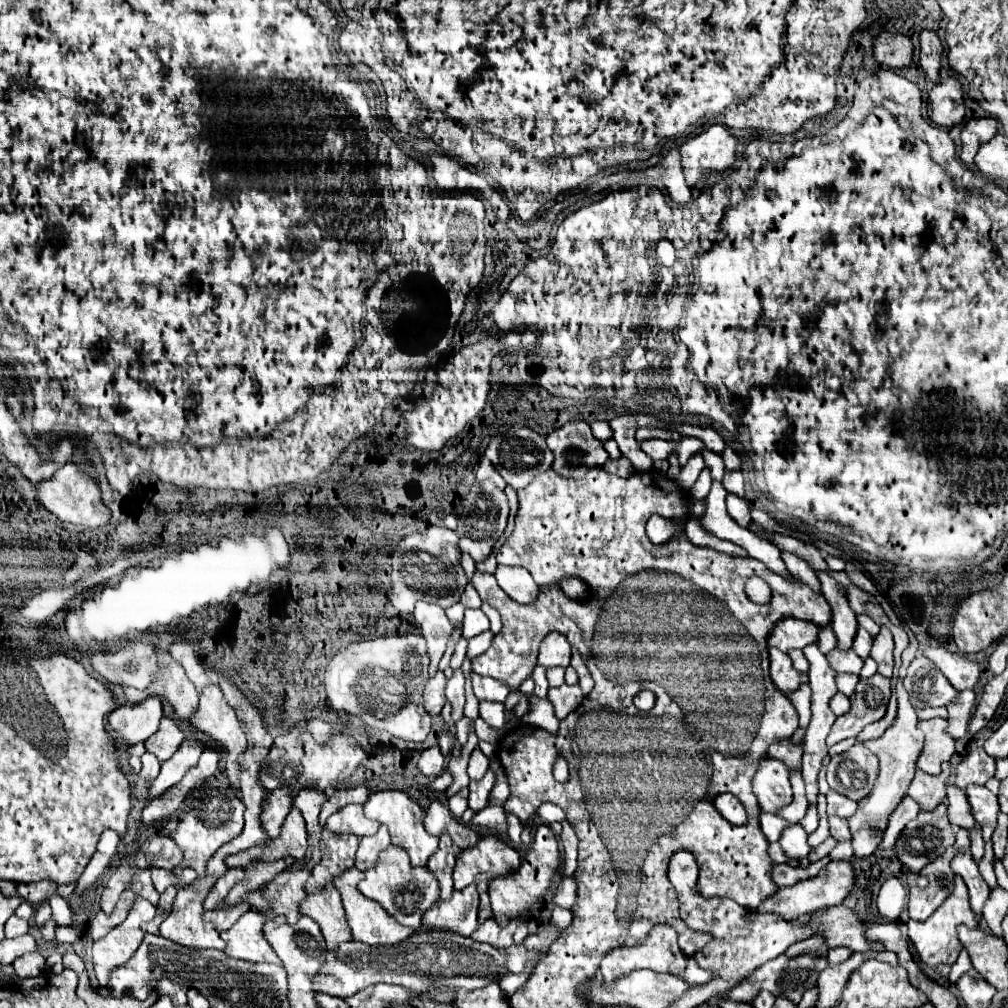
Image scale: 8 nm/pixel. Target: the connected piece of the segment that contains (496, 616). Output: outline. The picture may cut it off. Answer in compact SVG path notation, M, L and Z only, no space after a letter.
M483 602L481 605L481 610L487 615L490 620L490 628L489 630L495 635L502 628L502 621L500 614L496 609L490 606L488 603Z

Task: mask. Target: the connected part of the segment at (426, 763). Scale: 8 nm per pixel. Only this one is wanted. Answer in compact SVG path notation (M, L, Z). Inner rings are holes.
M431 747L431 749L425 749L419 757L419 769L423 775L427 777L437 777L443 773L445 769L445 757L441 755L439 747Z

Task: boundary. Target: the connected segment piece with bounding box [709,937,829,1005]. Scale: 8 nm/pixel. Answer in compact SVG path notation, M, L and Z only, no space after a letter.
M811 937L811 939L799 941L793 947L789 947L785 953L781 953L777 959L757 967L747 979L743 979L737 987L733 987L733 991L729 995L719 997L719 999L711 999L709 1003L713 1003L713 1005L719 1005L721 1001L745 1001L745 1003L751 1003L757 997L759 991L767 989L773 995L783 995L785 999L789 999L789 1001L793 1001L797 1005L801 1001L803 993L817 985L819 973L827 967L827 951L829 951L829 947L825 943L825 937Z

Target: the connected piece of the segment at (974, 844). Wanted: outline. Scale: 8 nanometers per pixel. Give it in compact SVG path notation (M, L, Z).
M975 827L971 831L971 853L973 853L973 859L981 861L981 857L983 857L983 837L981 837L979 827Z

